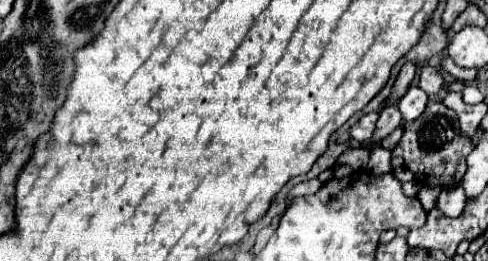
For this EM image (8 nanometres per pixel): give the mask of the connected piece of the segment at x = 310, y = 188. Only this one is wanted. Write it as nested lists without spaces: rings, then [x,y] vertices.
[[[310,179],[310,181],[302,181],[292,189],[294,197],[304,197],[304,195],[314,195],[318,189],[322,187],[322,183],[318,179]]]

